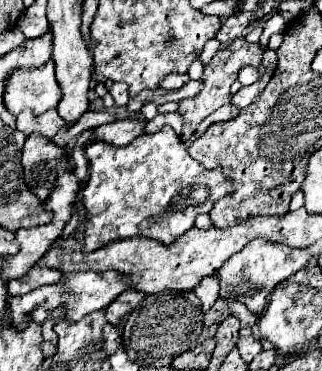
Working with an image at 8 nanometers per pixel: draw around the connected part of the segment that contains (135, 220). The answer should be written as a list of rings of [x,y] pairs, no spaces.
[[[164,126],[156,134],[144,134],[140,138],[134,138],[122,148],[116,148],[108,142],[94,142],[86,148],[86,156],[90,160],[90,178],[86,188],[82,190],[82,202],[86,208],[84,252],[94,252],[108,242],[134,236],[154,238],[170,246],[176,236],[184,234],[194,226],[198,214],[208,214],[218,198],[232,192],[232,182],[222,174],[222,170],[208,170],[200,162],[196,162],[188,154],[186,144],[176,136],[170,126]]]

